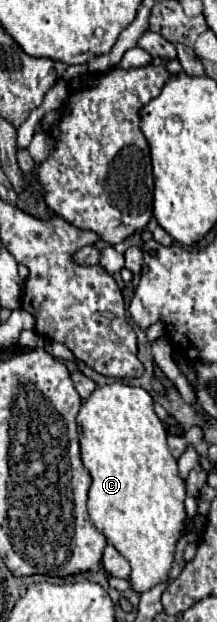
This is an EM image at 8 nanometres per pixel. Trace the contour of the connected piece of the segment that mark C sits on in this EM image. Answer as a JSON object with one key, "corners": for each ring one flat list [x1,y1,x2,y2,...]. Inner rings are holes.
{"corners":[[113,383,97,387,81,405,77,415,81,427,81,459,91,475,89,487,89,515,91,523,107,537,107,541,129,561,129,583,135,593,145,593,151,587,167,581,175,561,175,545,185,529,185,479,179,477,177,461,167,449,167,433,161,419,153,411,151,395,141,387]]}

